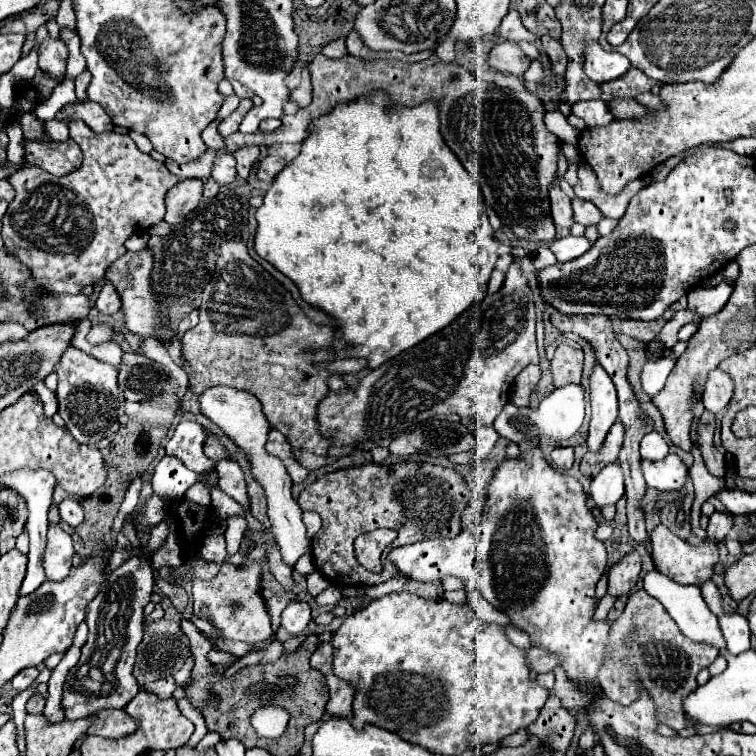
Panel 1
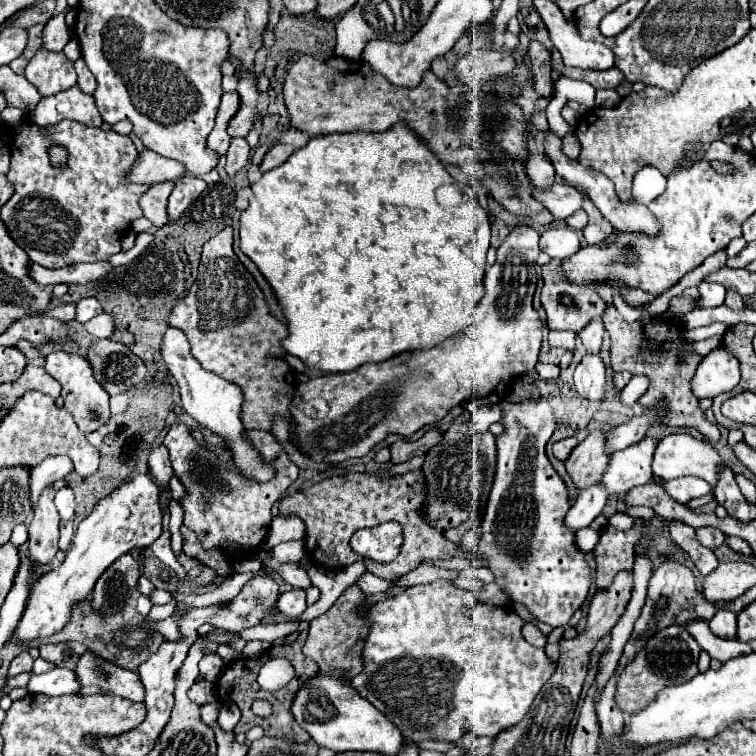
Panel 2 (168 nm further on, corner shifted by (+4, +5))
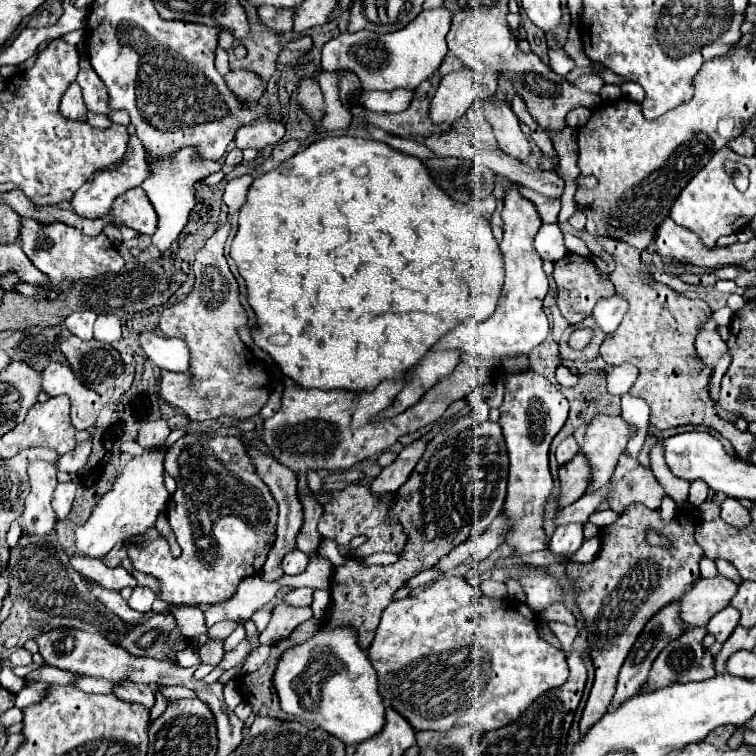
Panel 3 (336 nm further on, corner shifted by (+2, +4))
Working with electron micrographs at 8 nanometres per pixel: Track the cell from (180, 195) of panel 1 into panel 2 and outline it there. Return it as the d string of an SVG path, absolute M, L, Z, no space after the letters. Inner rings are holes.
M161 182L151 186L141 198L139 206L143 208L143 216L157 228L161 228L167 222L167 198L173 190L171 182Z

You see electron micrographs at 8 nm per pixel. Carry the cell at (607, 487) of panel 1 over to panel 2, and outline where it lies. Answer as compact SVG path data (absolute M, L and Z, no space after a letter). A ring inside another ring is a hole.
M593 484L593 486L581 490L575 504L569 508L569 512L565 516L567 528L571 528L575 532L581 528L587 528L595 520L595 516L601 514L603 506L607 504L607 498L609 498L609 492L605 488L601 488L599 484Z

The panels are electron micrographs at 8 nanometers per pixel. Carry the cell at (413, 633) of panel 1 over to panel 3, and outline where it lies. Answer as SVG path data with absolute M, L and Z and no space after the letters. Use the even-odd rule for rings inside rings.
M439 577L435 583L431 583L429 587L425 587L423 591L415 593L415 595L409 595L401 601L393 601L389 607L385 607L383 611L383 617L381 617L381 623L377 627L377 633L375 633L375 639L371 643L371 647L367 649L369 653L369 659L377 671L377 679L379 679L379 695L383 697L383 703L391 709L395 709L397 713L401 713L401 717L405 717L405 721L409 721L409 725L415 729L415 731L449 731L459 725L473 725L475 731L495 731L495 729L501 729L509 723L513 723L543 691L547 689L553 689L553 687L561 687L565 681L567 681L567 675L569 675L569 667L567 667L567 655L541 641L537 637L537 615L525 605L525 603L519 603L519 601L511 601L511 599L489 599L489 597L483 597L479 589L471 587L465 577Z

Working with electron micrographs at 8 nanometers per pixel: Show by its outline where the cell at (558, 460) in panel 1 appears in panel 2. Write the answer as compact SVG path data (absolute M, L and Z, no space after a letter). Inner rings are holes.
M573 436L573 438L565 438L565 440L555 442L555 444L553 444L553 454L555 454L555 458L565 460L577 444L579 444L579 442L577 442L577 438L575 438L575 436Z

